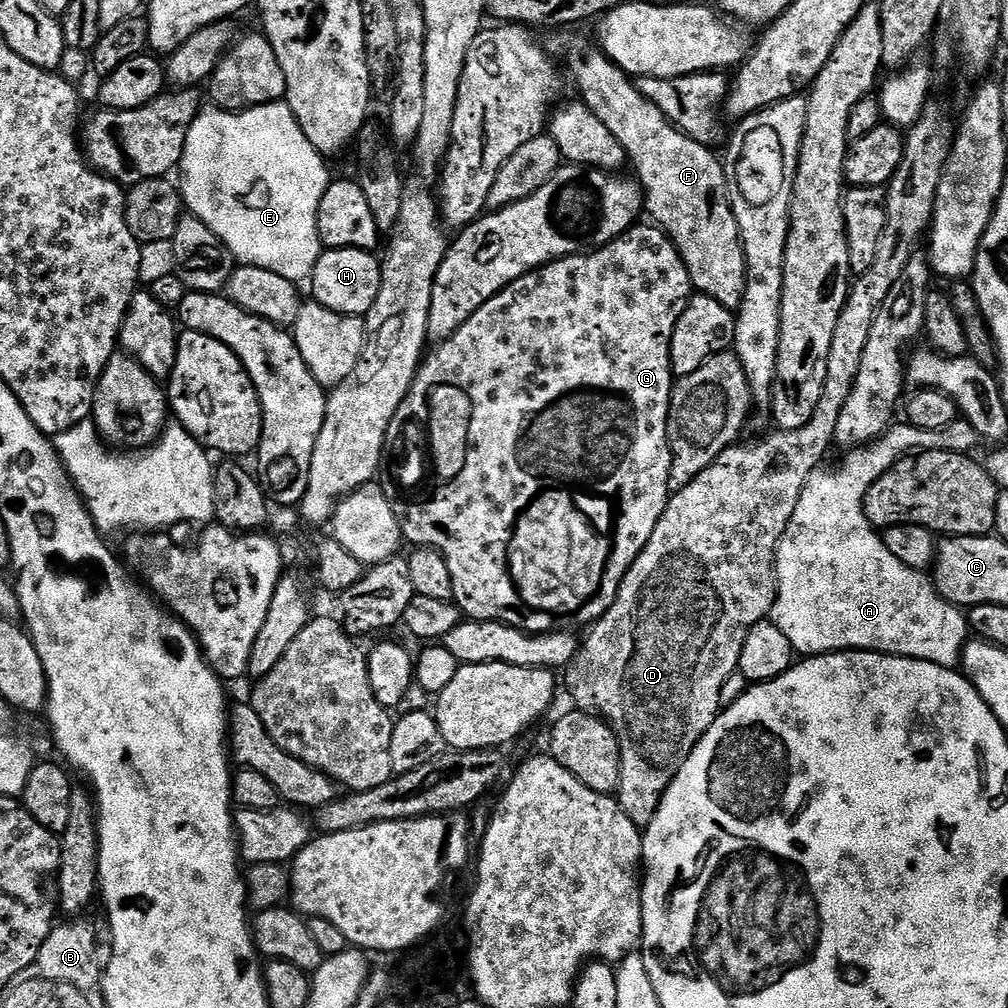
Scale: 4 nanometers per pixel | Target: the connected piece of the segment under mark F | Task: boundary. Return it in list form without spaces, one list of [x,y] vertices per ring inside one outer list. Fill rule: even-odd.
[[[556,34],[552,41],[547,41],[546,48],[553,57],[560,58],[564,55],[564,60],[568,63],[568,72],[572,75],[572,80],[576,83],[576,88],[580,91],[579,99],[588,109],[594,114],[594,118],[598,118],[598,122],[602,122],[602,126],[606,126],[606,130],[610,130],[610,134],[614,134],[614,138],[618,138],[618,142],[622,142],[622,150],[626,157],[627,163],[632,164],[635,179],[638,181],[644,194],[644,207],[647,215],[652,215],[651,219],[654,221],[655,227],[661,228],[662,231],[672,239],[672,245],[680,252],[680,256],[684,259],[686,270],[692,279],[693,289],[699,295],[709,296],[714,298],[714,302],[720,302],[722,306],[730,309],[737,309],[744,297],[744,287],[746,286],[746,262],[744,261],[744,247],[740,241],[740,231],[738,230],[738,222],[732,213],[732,206],[728,203],[728,190],[724,182],[724,166],[719,155],[715,156],[713,149],[706,144],[700,144],[697,140],[690,139],[686,134],[682,134],[668,121],[666,116],[662,114],[662,110],[658,110],[658,106],[654,106],[654,102],[648,101],[636,89],[633,77],[629,76],[627,72],[623,72],[615,62],[608,56],[604,55],[603,51],[595,43],[587,44],[584,40],[579,40],[576,36],[564,36],[568,34]]]

